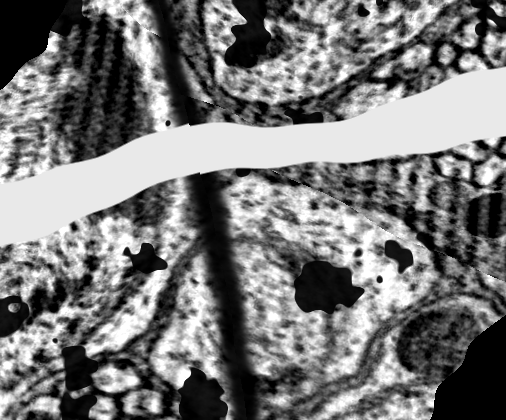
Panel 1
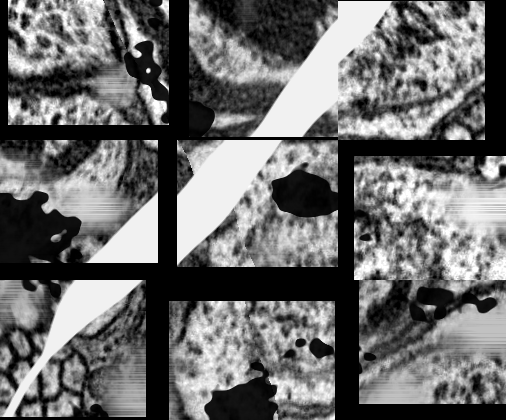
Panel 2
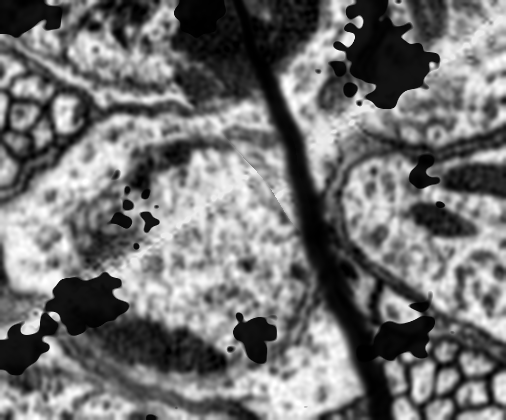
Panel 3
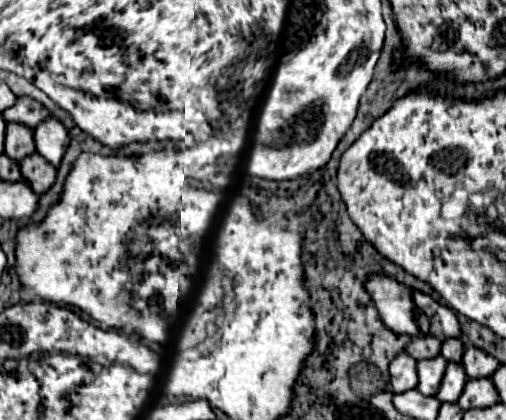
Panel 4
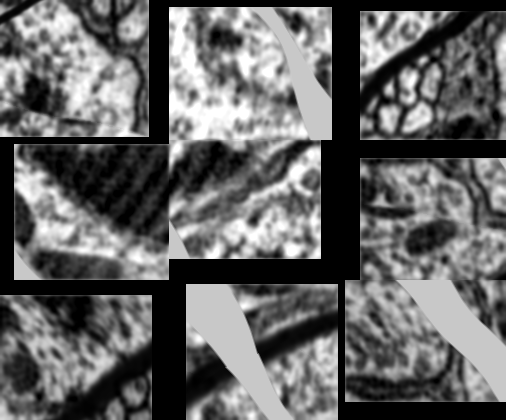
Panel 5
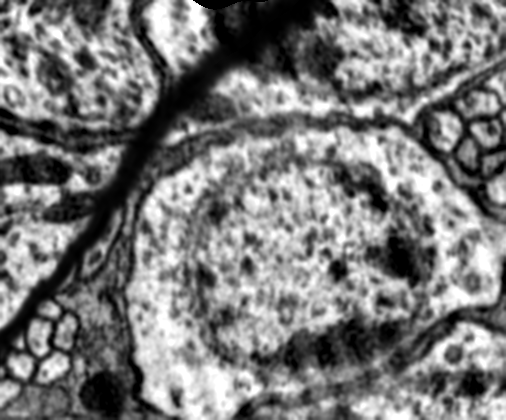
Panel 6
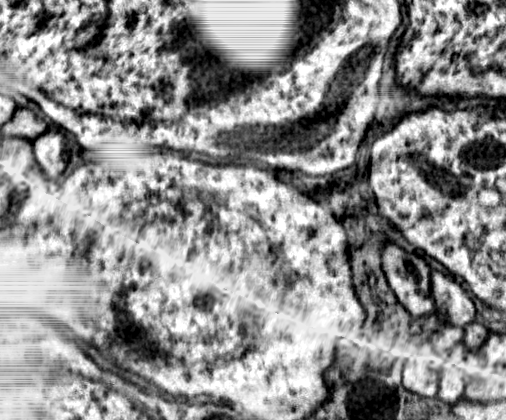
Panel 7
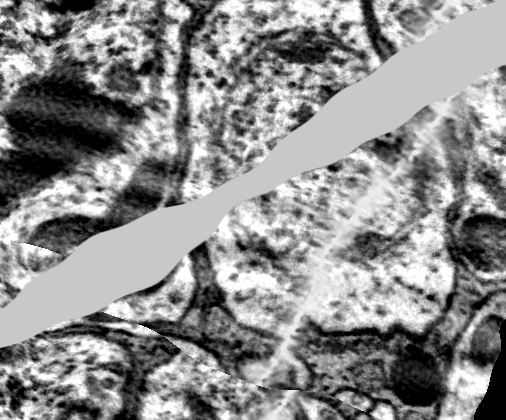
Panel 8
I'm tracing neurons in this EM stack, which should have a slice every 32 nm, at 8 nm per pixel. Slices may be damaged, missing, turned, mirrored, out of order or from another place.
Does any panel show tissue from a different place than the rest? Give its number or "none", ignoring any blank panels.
none

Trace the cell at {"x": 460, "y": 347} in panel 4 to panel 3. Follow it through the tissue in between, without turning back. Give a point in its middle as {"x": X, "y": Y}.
{"x": 445, "y": 352}

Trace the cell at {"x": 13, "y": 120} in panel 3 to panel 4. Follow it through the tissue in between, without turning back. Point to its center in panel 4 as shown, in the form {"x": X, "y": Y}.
{"x": 18, "y": 145}

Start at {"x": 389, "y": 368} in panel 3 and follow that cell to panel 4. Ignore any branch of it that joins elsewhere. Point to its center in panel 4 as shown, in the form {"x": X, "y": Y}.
{"x": 403, "y": 371}

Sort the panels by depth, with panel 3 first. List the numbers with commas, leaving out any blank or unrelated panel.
3, 6, 5, 8, 7, 2, 1, 4

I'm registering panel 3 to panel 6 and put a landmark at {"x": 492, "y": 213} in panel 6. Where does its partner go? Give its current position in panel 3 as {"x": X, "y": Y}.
{"x": 15, "y": 197}

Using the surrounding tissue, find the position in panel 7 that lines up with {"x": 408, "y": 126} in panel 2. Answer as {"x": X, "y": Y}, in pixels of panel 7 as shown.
{"x": 98, "y": 136}

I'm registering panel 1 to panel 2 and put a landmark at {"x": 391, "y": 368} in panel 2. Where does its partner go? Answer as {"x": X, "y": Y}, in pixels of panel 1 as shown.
{"x": 342, "y": 416}

